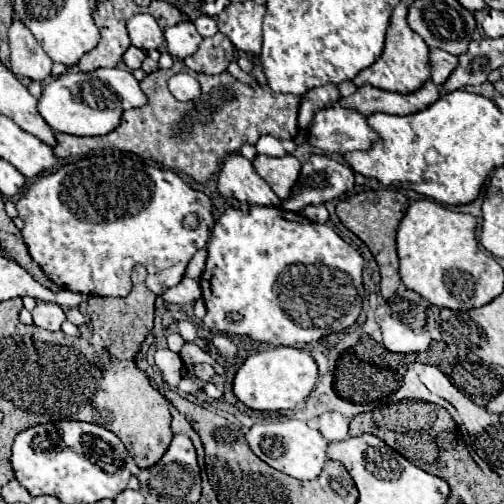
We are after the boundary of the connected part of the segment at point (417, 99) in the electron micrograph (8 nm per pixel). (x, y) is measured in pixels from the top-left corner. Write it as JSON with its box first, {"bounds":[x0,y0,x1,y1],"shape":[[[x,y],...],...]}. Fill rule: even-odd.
{"bounds":[340,81,440,115],"shape":[[[426,81],[420,89],[412,93],[392,93],[384,91],[372,85],[358,87],[356,93],[342,97],[340,95],[340,105],[348,107],[352,111],[360,111],[362,115],[372,115],[372,113],[392,113],[392,115],[410,115],[416,113],[430,103],[434,103],[440,97],[438,87],[432,81]]]}

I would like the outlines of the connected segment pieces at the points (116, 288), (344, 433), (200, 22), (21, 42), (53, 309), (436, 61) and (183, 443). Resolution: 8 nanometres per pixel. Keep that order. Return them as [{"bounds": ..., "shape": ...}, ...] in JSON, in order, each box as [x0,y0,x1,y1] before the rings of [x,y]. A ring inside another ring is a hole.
[{"bounds":[16,153,212,297],"shape":[[[114,153],[92,155],[72,161],[50,175],[40,175],[16,201],[16,209],[18,217],[24,221],[24,243],[42,271],[62,289],[102,297],[126,297],[132,289],[130,273],[138,263],[148,267],[146,285],[152,293],[162,295],[166,289],[178,285],[192,255],[206,247],[210,237],[208,223],[212,217],[212,203],[204,193],[192,189],[174,171],[140,163],[132,153],[120,153],[118,157]],[[188,213],[196,213],[200,219],[196,229],[186,229],[182,225]]]},{"bounds":[318,413,348,441],"shape":[[[324,413],[318,419],[318,431],[328,441],[342,441],[348,439],[348,419],[342,413]]]},{"bounds":[194,15,218,37],"shape":[[[202,15],[202,17],[198,17],[198,19],[194,21],[194,25],[196,25],[196,29],[198,29],[198,33],[200,33],[202,37],[210,37],[210,35],[216,35],[216,33],[218,33],[218,27],[216,27],[214,17]]]},{"bounds":[8,19,52,81],"shape":[[[14,19],[8,29],[10,43],[10,69],[16,77],[28,77],[32,81],[44,81],[52,71],[52,59],[36,43],[30,29]]]},{"bounds":[32,301,66,331],"shape":[[[38,301],[38,305],[32,311],[32,317],[34,317],[34,325],[48,329],[48,331],[60,331],[60,325],[66,319],[60,305],[44,303],[44,301]]]},{"bounds":[430,49,458,85],"shape":[[[430,49],[430,65],[432,65],[432,81],[436,85],[442,85],[458,65],[458,57],[442,49]]]},{"bounds":[138,435,200,503],"shape":[[[174,435],[164,457],[148,469],[142,469],[138,475],[140,485],[148,485],[152,495],[164,495],[174,503],[198,503],[200,499],[200,469],[196,463],[196,451],[192,441],[186,435]]]}]

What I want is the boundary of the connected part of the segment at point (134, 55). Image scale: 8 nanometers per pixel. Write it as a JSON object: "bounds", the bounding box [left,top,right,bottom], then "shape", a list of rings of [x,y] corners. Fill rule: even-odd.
{"bounds":[122,47,146,69],"shape":[[[130,47],[130,49],[126,51],[126,55],[122,57],[122,61],[124,61],[126,67],[130,67],[130,69],[140,69],[144,57],[146,57],[146,55],[144,55],[142,49],[138,49],[138,47]]]}

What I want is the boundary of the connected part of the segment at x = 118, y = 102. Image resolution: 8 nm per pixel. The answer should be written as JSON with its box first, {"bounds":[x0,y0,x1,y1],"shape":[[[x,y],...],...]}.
{"bounds":[38,69,146,135],"shape":[[[96,69],[92,73],[64,73],[44,85],[38,99],[38,113],[58,133],[68,135],[106,135],[120,123],[124,107],[142,107],[146,103],[138,81],[126,69]]]}

